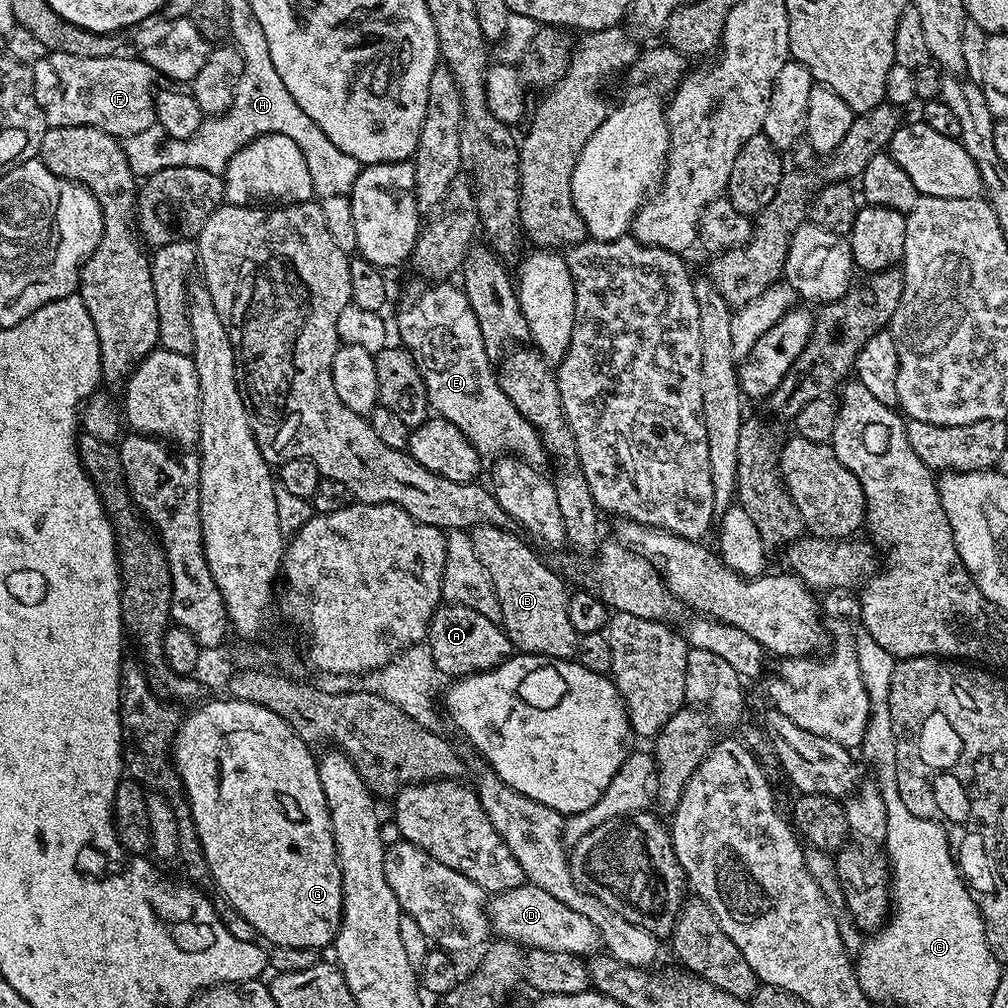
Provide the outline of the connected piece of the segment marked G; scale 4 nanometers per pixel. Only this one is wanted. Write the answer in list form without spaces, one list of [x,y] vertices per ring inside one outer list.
[[[225,698],[225,700],[208,700],[205,699],[199,706],[193,707],[192,712],[183,717],[180,721],[180,727],[176,730],[176,738],[170,748],[170,755],[176,765],[176,772],[180,775],[180,780],[184,783],[184,795],[188,797],[188,805],[192,811],[194,818],[194,826],[198,838],[202,842],[202,850],[204,857],[208,863],[208,872],[212,875],[212,884],[217,888],[219,895],[227,898],[234,906],[234,910],[238,910],[238,914],[242,914],[242,918],[246,918],[246,922],[250,922],[250,926],[254,926],[254,930],[258,930],[258,934],[267,943],[272,946],[302,946],[303,948],[315,948],[323,950],[324,947],[331,945],[335,941],[338,930],[340,929],[340,919],[344,913],[344,899],[342,898],[342,874],[340,873],[340,863],[336,861],[336,843],[334,842],[334,834],[332,833],[332,811],[326,806],[326,794],[322,790],[322,778],[320,777],[320,765],[317,757],[312,757],[313,749],[307,742],[298,735],[286,721],[278,714],[274,714],[274,710],[266,710],[266,706],[254,706],[254,702],[242,702],[241,700],[233,700]]]

